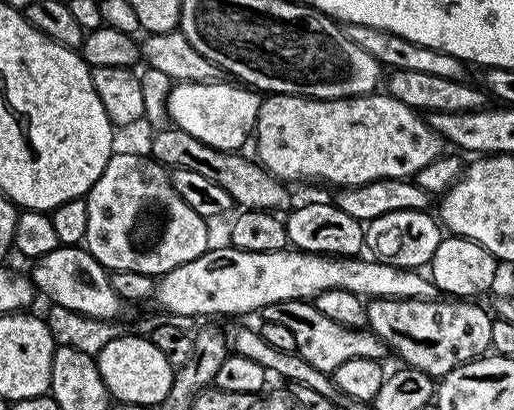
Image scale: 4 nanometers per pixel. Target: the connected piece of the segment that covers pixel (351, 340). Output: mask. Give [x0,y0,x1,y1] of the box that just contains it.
[260,301,388,374]

